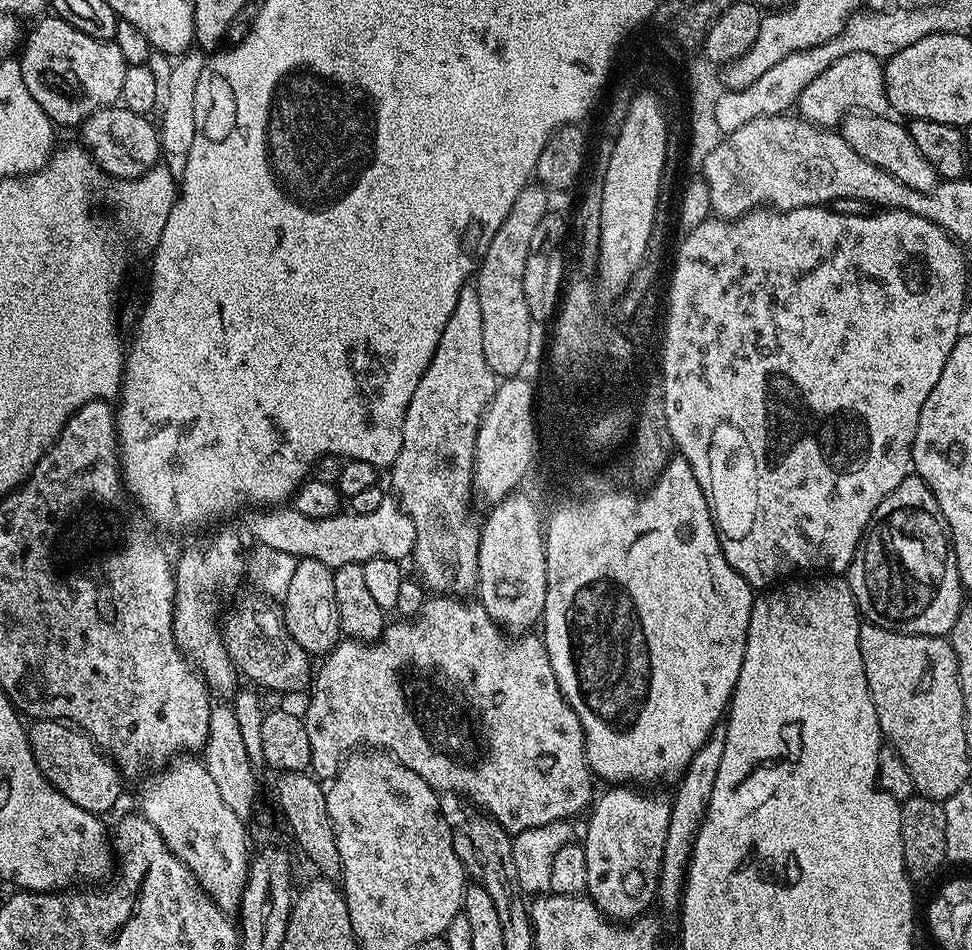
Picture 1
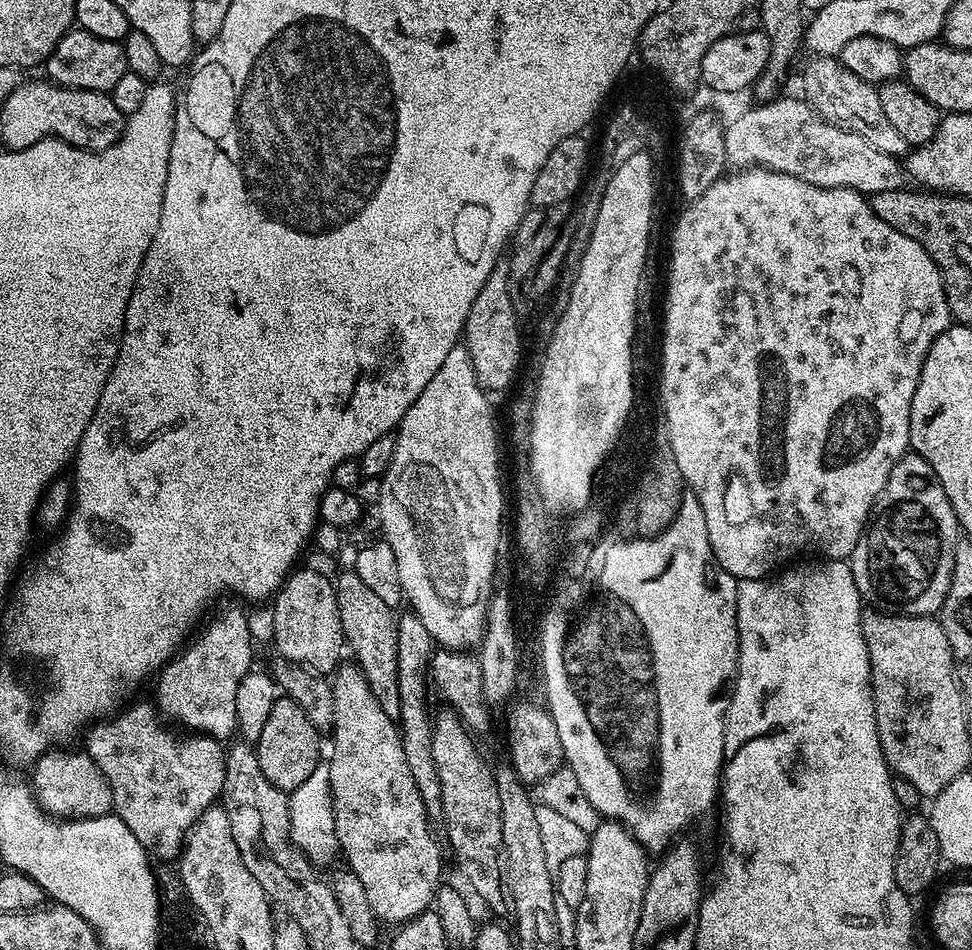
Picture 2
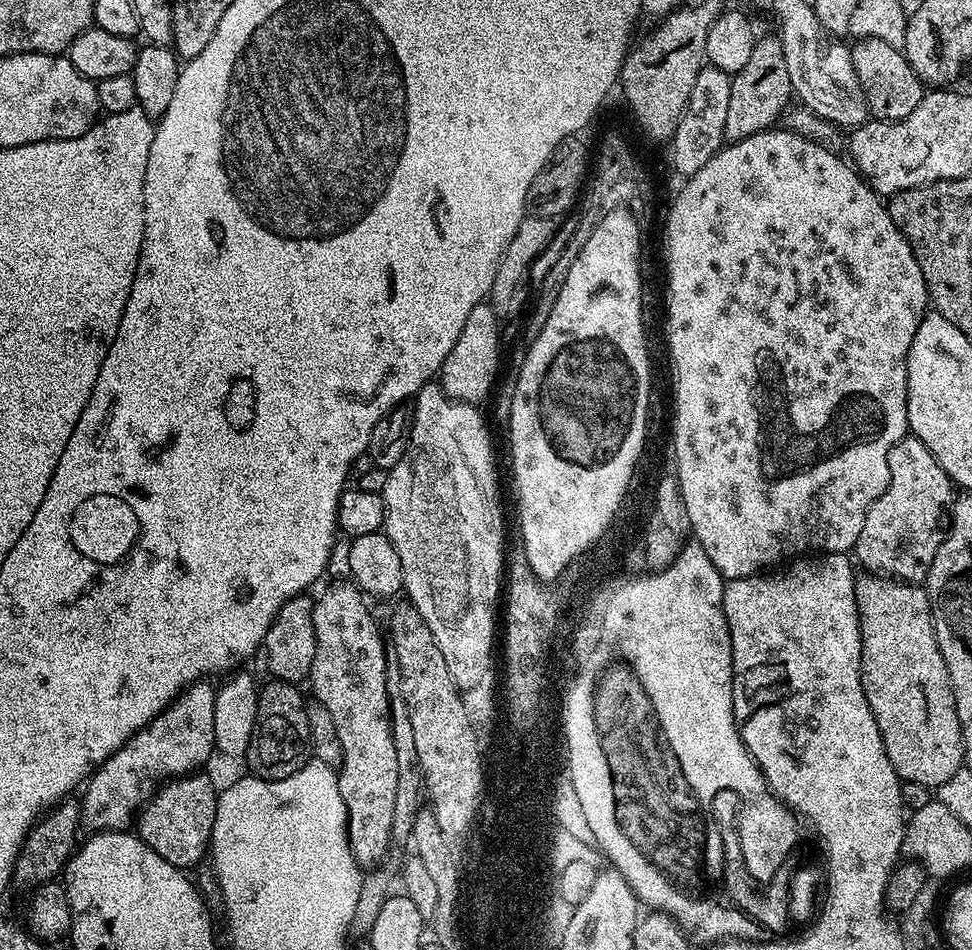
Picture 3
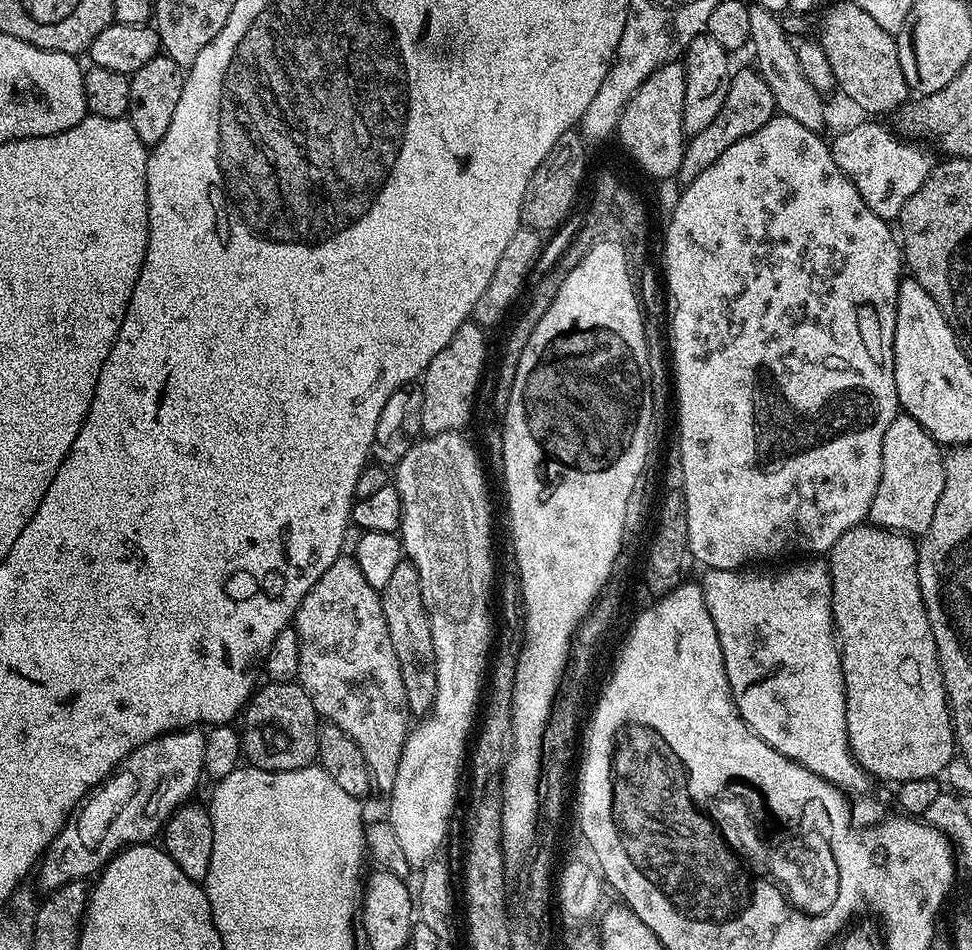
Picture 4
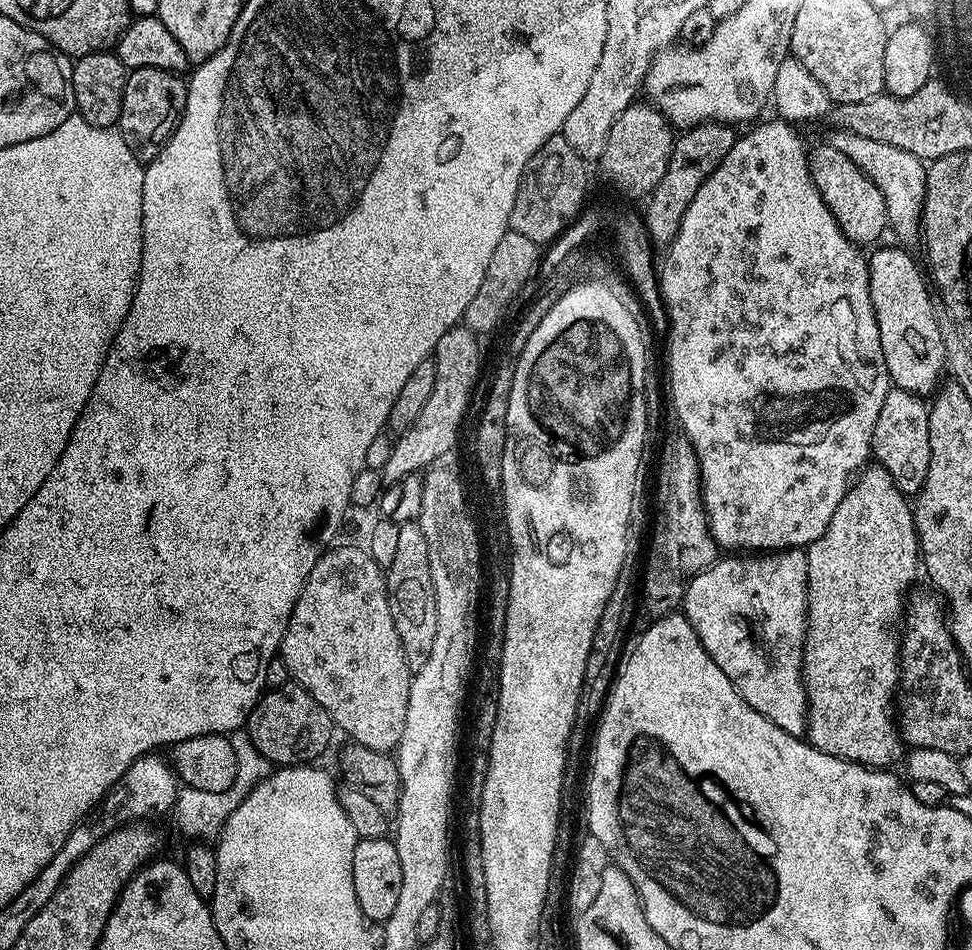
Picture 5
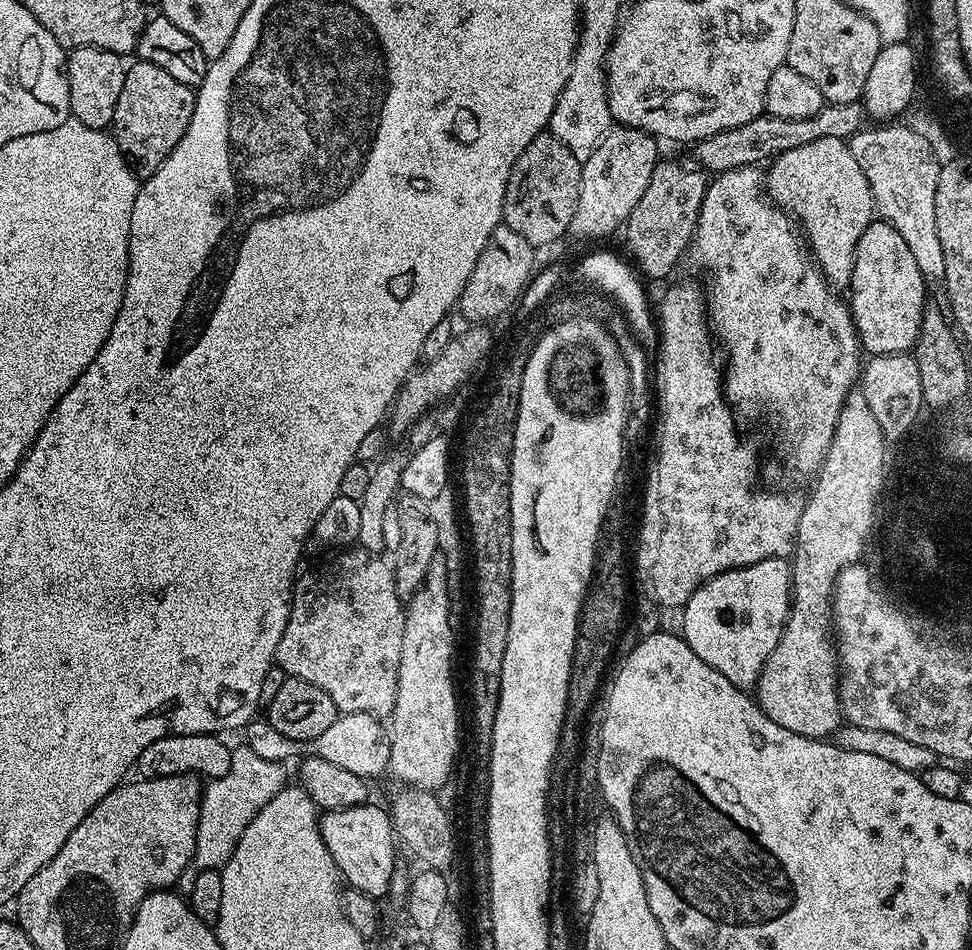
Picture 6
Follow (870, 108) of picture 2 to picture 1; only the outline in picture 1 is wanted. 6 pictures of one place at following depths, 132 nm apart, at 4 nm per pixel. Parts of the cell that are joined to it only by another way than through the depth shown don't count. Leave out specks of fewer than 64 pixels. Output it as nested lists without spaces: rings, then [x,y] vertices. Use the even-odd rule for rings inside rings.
[[[850,111],[839,123],[838,131],[846,138],[846,142],[850,142],[850,146],[854,146],[854,150],[858,150],[858,154],[862,154],[862,158],[866,158],[866,162],[874,162],[874,166],[886,170],[886,174],[894,174],[894,178],[898,178],[898,182],[906,182],[910,190],[932,191],[938,183],[934,166],[922,158],[922,150],[914,146],[914,138],[910,138],[907,127],[903,123],[900,125],[899,119],[896,121],[891,118],[896,119],[888,114]]]

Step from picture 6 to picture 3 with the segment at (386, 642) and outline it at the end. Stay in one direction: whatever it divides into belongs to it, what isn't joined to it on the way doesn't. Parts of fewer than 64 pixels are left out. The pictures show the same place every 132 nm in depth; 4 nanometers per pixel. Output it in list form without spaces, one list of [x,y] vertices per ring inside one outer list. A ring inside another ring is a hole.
[[[345,582],[345,584],[332,584],[321,596],[317,595],[315,601],[314,630],[316,631],[316,653],[314,654],[314,666],[312,667],[310,685],[312,684],[312,692],[316,695],[313,696],[315,703],[326,706],[326,710],[330,710],[331,716],[334,717],[334,726],[338,726],[338,742],[342,742],[344,761],[340,763],[338,769],[338,790],[342,794],[342,802],[346,806],[346,814],[348,815],[348,843],[352,846],[352,853],[354,854],[357,864],[361,866],[376,866],[387,857],[384,855],[388,852],[388,844],[391,845],[393,843],[392,827],[394,826],[394,801],[396,801],[398,794],[398,757],[394,754],[392,715],[390,714],[390,706],[388,705],[388,687],[386,686],[389,661],[389,657],[387,655],[384,656],[384,650],[386,654],[386,640],[382,635],[381,625],[380,628],[376,625],[376,620],[372,617],[371,610],[368,609],[369,601],[355,584],[351,582]]]

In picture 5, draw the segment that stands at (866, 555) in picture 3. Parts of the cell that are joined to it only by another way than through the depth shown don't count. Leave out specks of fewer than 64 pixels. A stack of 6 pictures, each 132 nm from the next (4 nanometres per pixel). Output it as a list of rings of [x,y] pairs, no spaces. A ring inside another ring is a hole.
[[[892,387],[882,402],[882,411],[872,435],[872,456],[879,467],[885,468],[893,482],[905,494],[919,493],[930,470],[929,405],[913,392]]]

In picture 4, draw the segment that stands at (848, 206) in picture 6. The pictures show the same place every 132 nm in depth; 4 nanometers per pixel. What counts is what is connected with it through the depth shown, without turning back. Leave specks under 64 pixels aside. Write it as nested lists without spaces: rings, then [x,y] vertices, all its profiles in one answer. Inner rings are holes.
[[[867,119],[854,130],[846,130],[845,133],[833,135],[830,147],[838,170],[842,170],[842,174],[846,174],[850,178],[850,182],[854,182],[858,194],[862,194],[862,202],[866,202],[866,206],[870,206],[870,210],[874,210],[874,214],[878,214],[878,218],[892,222],[899,217],[902,206],[906,206],[910,194],[917,192],[922,186],[922,182],[926,182],[926,178],[932,173],[934,164],[933,161],[928,161],[928,156],[919,148],[919,146],[921,147],[919,143],[909,142],[897,135],[891,127],[888,128],[883,128],[880,124],[873,124],[871,119]]]

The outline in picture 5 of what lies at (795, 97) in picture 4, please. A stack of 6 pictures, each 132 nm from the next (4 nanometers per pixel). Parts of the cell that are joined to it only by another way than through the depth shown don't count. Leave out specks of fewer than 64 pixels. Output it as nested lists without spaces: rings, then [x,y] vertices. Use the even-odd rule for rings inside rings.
[[[837,128],[831,131],[824,136],[825,143],[845,154],[846,158],[854,162],[882,190],[891,231],[896,231],[897,238],[901,240],[897,241],[904,246],[912,246],[908,244],[914,243],[915,240],[917,243],[922,236],[920,215],[926,198],[928,170],[925,163],[916,155],[899,150],[896,146],[878,143],[870,138],[860,138],[858,134]]]

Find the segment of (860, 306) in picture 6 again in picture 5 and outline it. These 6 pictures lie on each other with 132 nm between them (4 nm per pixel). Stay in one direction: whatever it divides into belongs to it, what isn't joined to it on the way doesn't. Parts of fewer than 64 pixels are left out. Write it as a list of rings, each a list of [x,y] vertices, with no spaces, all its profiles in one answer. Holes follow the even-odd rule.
[[[900,246],[895,247],[877,247],[877,252],[868,256],[870,302],[874,306],[878,322],[878,338],[882,342],[888,377],[895,387],[913,392],[915,396],[928,398],[937,391],[941,383],[940,375],[945,375],[946,372],[940,320],[932,309],[934,298],[928,294],[930,284],[925,273],[924,276],[920,273],[915,258],[908,253],[911,251]]]

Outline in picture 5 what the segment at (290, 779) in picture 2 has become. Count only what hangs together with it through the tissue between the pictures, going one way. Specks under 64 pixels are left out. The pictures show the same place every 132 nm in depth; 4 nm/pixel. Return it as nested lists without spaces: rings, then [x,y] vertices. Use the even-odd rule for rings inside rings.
[[[295,682],[283,684],[281,688],[265,691],[248,716],[246,729],[259,750],[272,766],[304,766],[319,752],[328,748],[332,740],[332,720],[314,702],[314,698],[302,685]]]

